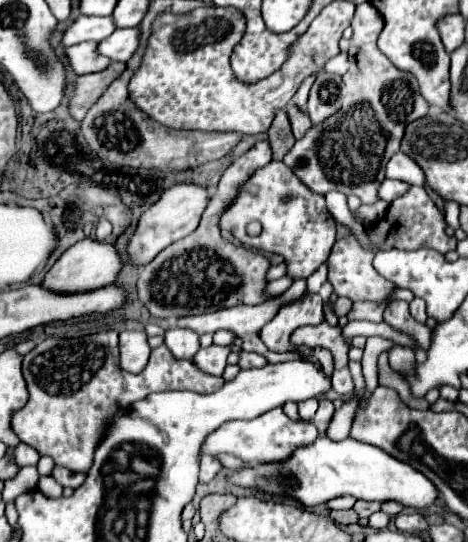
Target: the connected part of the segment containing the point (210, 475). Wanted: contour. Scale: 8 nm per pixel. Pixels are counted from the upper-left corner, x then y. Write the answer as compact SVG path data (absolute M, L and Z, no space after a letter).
M206 457L200 461L200 481L208 483L210 479L214 479L218 473L222 471L222 465L214 459L214 457Z

